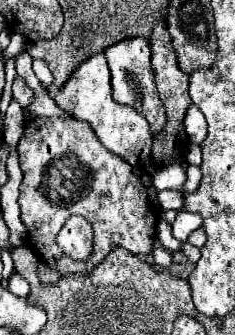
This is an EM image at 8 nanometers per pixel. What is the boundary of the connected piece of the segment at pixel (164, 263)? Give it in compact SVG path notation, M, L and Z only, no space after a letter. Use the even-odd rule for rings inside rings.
M155 248L153 252L151 252L151 262L153 264L157 264L157 266L161 266L161 268L167 268L167 266L171 266L173 264L173 260L171 260L171 254L165 250L165 248Z

